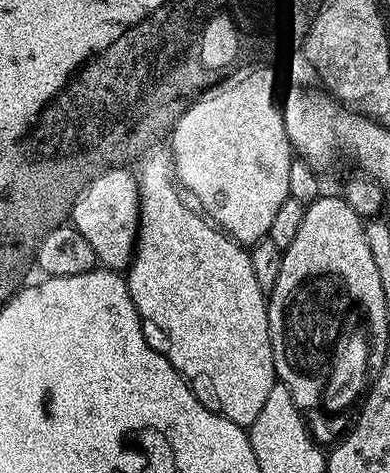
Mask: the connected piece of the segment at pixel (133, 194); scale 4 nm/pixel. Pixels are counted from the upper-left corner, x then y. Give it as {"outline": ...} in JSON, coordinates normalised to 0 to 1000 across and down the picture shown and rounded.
{"outline":[[[323,351],[287,353],[259,366],[231,391],[203,410],[177,457],[179,469],[238,518],[246,550],[277,573],[323,575],[346,537],[346,510],[356,503],[356,383],[344,368],[326,364]]]}

